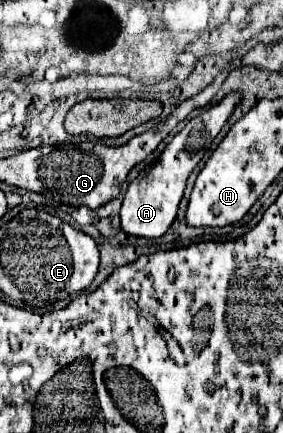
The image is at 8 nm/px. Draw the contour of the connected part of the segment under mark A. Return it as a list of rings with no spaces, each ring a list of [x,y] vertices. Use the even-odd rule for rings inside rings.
[[[231,91],[217,105],[203,109],[171,139],[171,143],[161,153],[159,161],[153,167],[139,173],[139,177],[129,185],[121,205],[121,227],[125,233],[153,239],[153,237],[161,237],[171,227],[171,223],[177,217],[179,203],[183,199],[187,177],[203,159],[207,147],[219,135],[219,131],[223,129],[223,125],[227,123],[227,119],[231,117],[231,113],[239,103],[241,103],[241,93]]]

